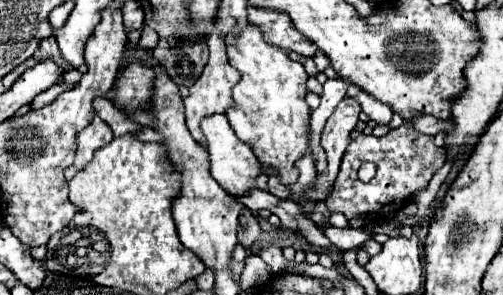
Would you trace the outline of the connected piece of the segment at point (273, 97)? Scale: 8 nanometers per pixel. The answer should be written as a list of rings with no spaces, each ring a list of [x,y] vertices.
[[[246,24],[240,32],[226,36],[228,60],[242,74],[240,82],[232,88],[234,106],[228,108],[226,116],[236,132],[236,136],[250,144],[256,158],[278,170],[280,182],[290,184],[298,178],[298,172],[292,168],[308,148],[308,118],[310,108],[304,102],[306,94],[306,70],[300,62],[290,60],[288,54],[264,40],[264,34],[258,26]]]

